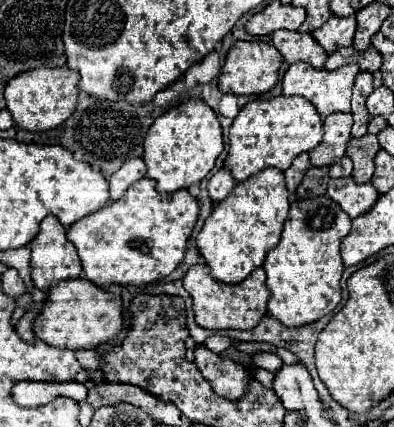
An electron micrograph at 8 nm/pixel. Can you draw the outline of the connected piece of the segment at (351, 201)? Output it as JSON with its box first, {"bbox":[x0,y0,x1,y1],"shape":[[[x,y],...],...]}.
{"bbox":[328,176,378,218],"shape":[[[350,176],[348,178],[336,178],[336,180],[330,180],[328,184],[328,196],[340,204],[340,208],[350,216],[350,218],[356,218],[364,212],[368,212],[376,198],[378,198],[378,192],[376,188],[366,182],[366,184],[356,184]]]}

